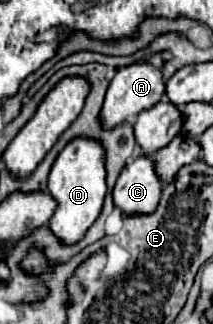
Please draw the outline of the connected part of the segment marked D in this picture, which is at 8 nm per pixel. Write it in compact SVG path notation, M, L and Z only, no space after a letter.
M75 138L71 140L65 150L57 156L51 168L51 180L47 184L49 194L55 198L57 208L55 214L49 218L49 230L59 238L61 244L71 246L83 240L85 232L101 214L103 198L107 192L105 186L105 150L99 142L89 138Z

